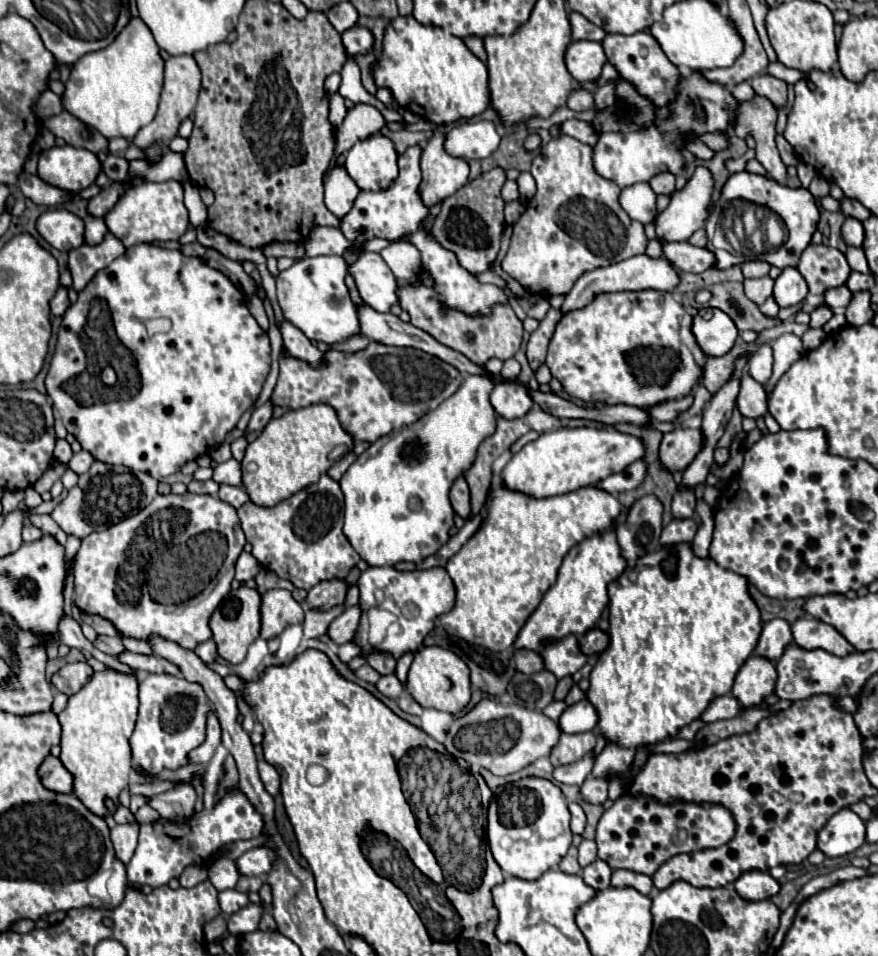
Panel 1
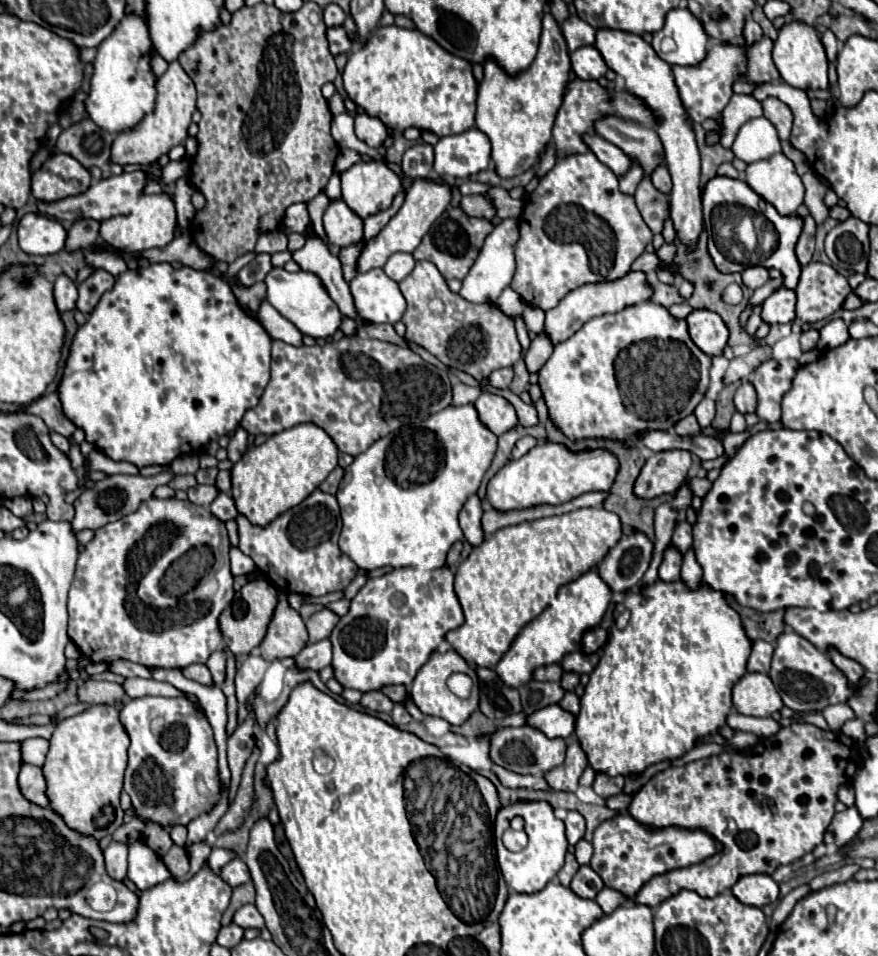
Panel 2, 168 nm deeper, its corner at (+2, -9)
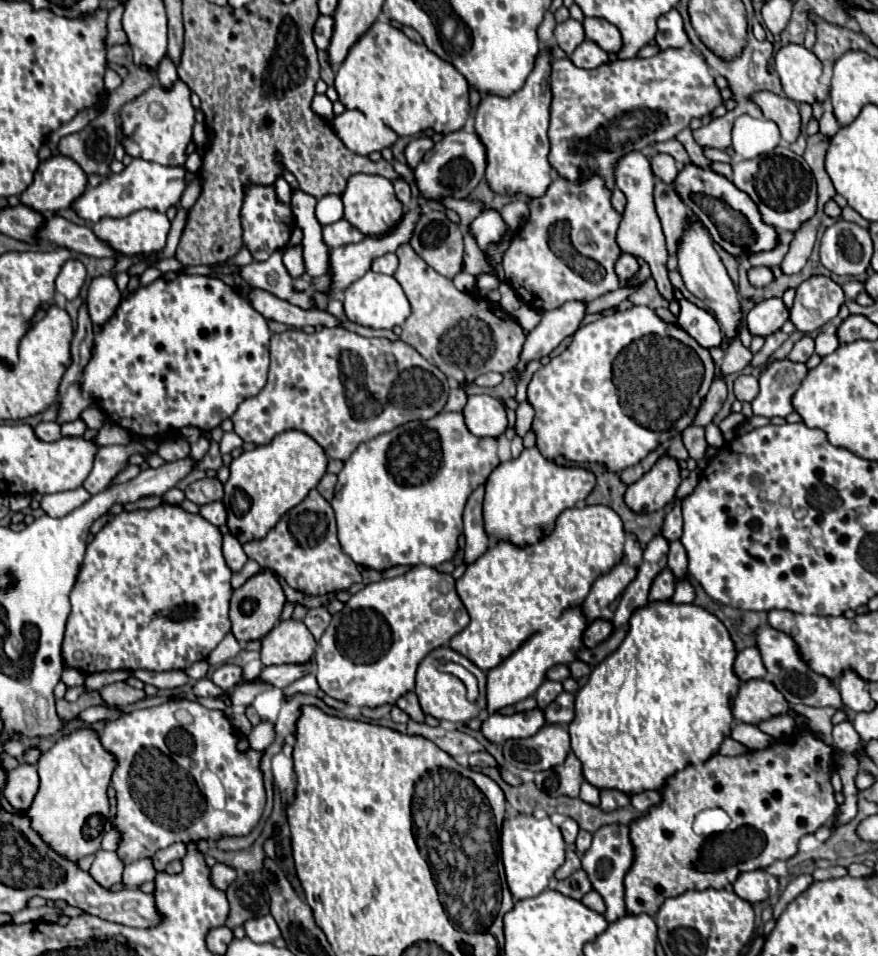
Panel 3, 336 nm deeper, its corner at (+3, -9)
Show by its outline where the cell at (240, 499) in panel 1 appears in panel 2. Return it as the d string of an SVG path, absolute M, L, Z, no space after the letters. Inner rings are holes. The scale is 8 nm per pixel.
M219 493L217 495L217 499L211 503L211 513L217 517L217 519L221 519L221 521L229 521L229 519L235 519L239 513L237 513L237 509L235 509L235 503L233 503L233 499L229 497L229 495L225 495L225 493Z

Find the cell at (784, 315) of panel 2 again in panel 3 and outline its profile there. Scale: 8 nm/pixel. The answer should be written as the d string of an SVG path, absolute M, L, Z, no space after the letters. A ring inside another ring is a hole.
M772 297L772 299L764 299L760 301L748 315L746 315L746 323L752 335L762 335L768 337L772 333L776 333L778 329L782 329L782 325L788 321L790 311L784 305L784 301L780 297Z

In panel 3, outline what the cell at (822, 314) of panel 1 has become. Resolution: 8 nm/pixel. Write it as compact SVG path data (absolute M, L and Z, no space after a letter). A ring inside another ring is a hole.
M804 335L804 337L800 337L800 339L794 343L788 359L790 359L790 361L806 363L812 353L814 353L814 339L812 339L810 335Z

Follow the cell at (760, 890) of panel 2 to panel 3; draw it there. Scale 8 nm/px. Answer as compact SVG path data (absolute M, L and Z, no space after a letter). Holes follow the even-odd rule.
M764 869L740 873L738 879L734 881L734 891L744 901L758 903L758 901L766 901L772 893L778 891L778 881L774 875L770 875Z

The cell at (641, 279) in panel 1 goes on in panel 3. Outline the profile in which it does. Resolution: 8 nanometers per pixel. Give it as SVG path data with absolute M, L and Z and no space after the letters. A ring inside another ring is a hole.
M568 301L560 305L556 311L544 311L540 325L526 337L520 363L516 365L518 373L524 371L524 365L530 359L542 359L550 355L566 337L574 335L582 319L586 317L586 309L588 309L586 303Z

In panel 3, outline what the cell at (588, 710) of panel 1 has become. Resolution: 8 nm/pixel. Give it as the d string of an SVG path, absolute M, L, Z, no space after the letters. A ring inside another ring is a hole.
M536 707L532 711L514 713L514 715L508 715L508 717L496 713L482 723L482 733L492 743L504 743L506 739L532 737L544 725L546 725L544 711Z

